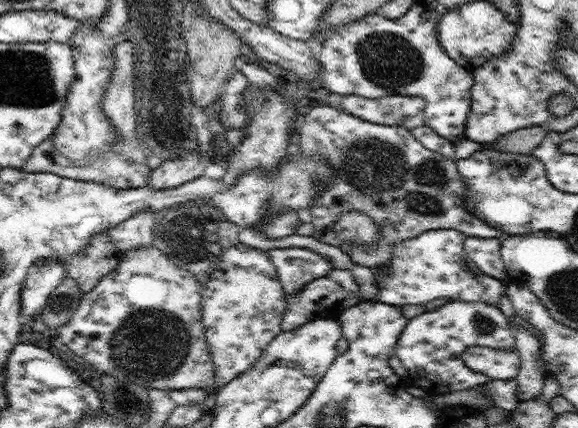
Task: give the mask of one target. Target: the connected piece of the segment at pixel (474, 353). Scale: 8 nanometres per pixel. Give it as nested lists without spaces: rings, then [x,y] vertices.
[[[472,345],[462,354],[464,363],[492,380],[509,380],[518,375],[520,356],[516,349],[490,349]]]

